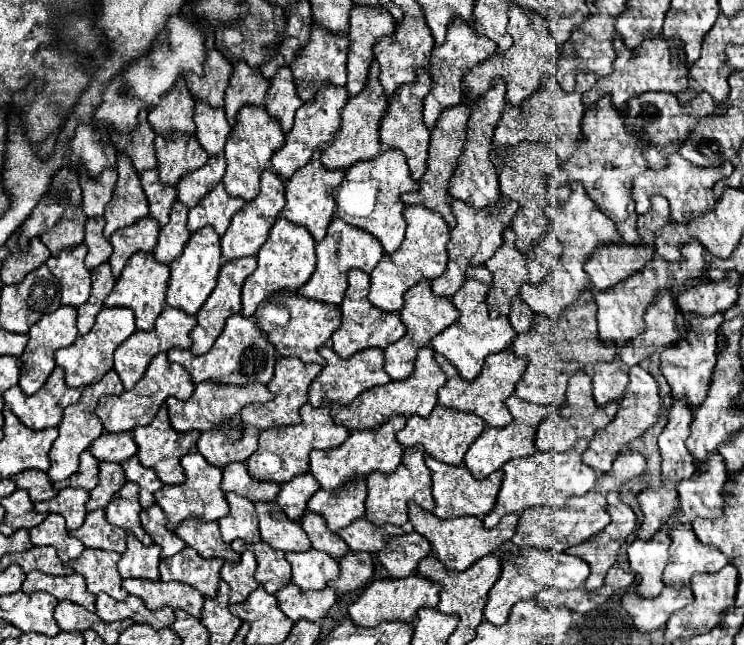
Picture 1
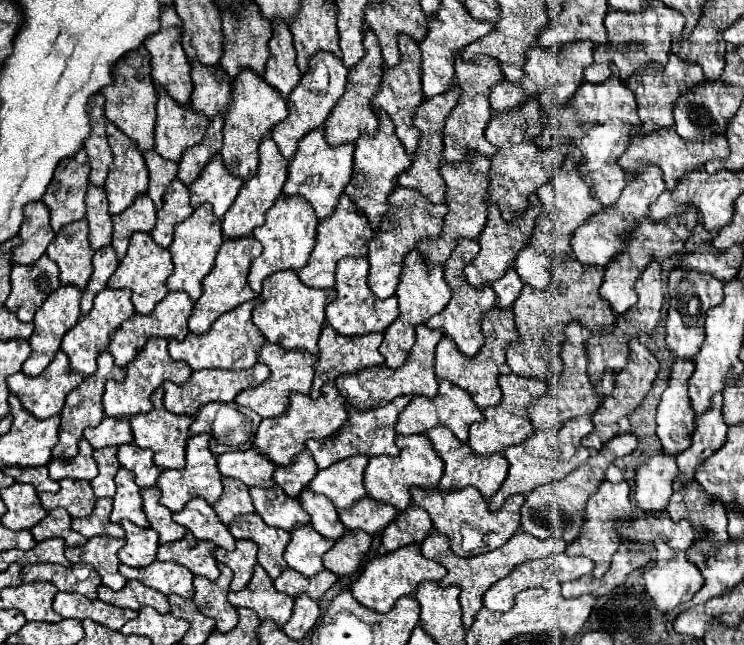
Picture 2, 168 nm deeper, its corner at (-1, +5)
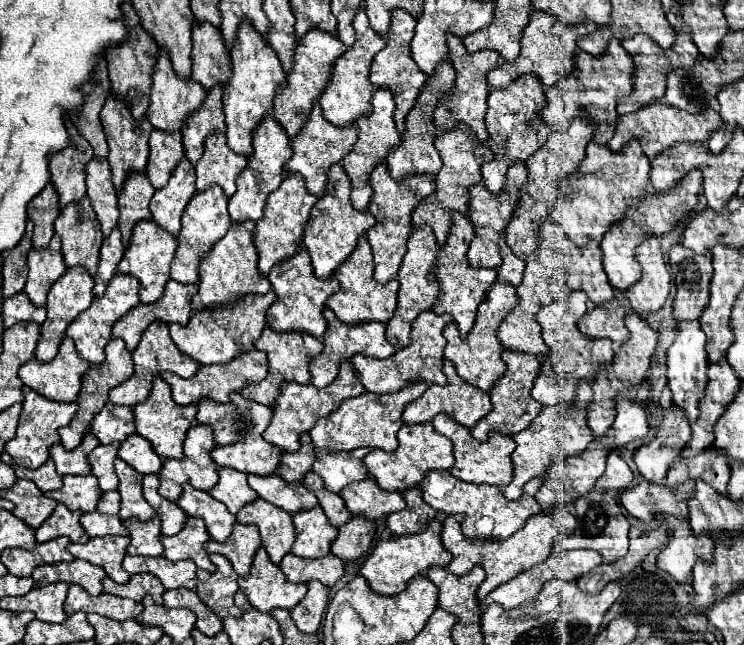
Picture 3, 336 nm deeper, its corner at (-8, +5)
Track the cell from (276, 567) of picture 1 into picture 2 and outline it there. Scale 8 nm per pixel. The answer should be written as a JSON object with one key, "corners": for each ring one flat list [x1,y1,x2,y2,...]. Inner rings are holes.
{"corners":[[258,514,238,516,228,528,236,540,244,538,258,544,258,564,268,572,272,580,276,580,280,572,284,572,284,550,290,542,290,532,264,524]]}

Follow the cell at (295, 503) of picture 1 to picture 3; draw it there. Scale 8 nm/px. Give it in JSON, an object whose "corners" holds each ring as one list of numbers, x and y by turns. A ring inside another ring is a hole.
{"corners":[[309,432,301,434,301,446,297,452,283,452,277,474,285,480,285,482,299,482,303,480,303,476,311,470,313,460,315,460,315,452,313,452,313,442]]}

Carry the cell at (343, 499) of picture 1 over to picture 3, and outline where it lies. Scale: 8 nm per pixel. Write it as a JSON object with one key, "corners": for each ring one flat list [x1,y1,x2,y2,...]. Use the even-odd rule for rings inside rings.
{"corners":[[315,448,317,460,313,470,323,478,329,492,339,494,347,484,365,480,369,476,363,458,370,451,370,448,358,448,349,452,331,452,327,448]]}

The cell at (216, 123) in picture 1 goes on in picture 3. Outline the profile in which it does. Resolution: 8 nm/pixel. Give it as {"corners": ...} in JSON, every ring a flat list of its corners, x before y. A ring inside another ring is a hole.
{"corners":[[195,24,191,34,191,78,205,90,209,90,211,84,225,84,231,74,231,64,229,48,225,46,221,30,213,24]]}

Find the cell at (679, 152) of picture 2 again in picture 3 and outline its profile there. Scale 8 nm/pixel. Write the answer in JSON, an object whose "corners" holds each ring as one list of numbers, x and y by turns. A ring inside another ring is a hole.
{"corners":[[655,100,655,104,647,104,647,108,639,108,637,112,629,112,619,116,619,124,615,126,615,136,609,140,609,148,613,152,621,152,623,146,631,140,639,140,643,152,653,158,659,152,663,152,665,148,673,146,675,142,705,142,709,140,711,132,717,130,723,124,721,116,717,110,705,110,699,114,691,114,691,112,683,112,681,108,671,108,671,104,663,102,663,100]]}

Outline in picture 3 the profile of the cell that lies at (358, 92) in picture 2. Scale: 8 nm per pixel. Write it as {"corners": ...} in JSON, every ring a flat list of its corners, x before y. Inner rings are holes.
{"corners":[[359,8,357,16,353,18,355,28,355,44,343,52,343,56,335,62,335,68,331,68,331,80,327,80,327,88,323,90,323,96,319,98,319,104,323,108,323,116,335,124,335,126,347,126,355,122,359,116,371,114,371,98,373,98,373,84,369,82,369,68,379,50,385,46,385,38,379,36,371,26,369,18,363,8]]}

